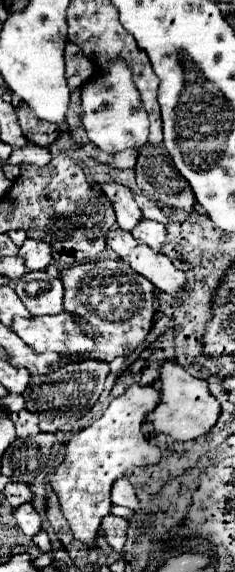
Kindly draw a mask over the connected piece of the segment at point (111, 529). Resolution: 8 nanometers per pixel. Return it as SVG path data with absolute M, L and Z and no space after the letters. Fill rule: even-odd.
M109 514L107 518L103 518L103 526L101 526L101 534L107 538L107 542L115 548L115 550L123 550L125 546L125 538L127 538L127 528L129 522L125 518L113 516Z

